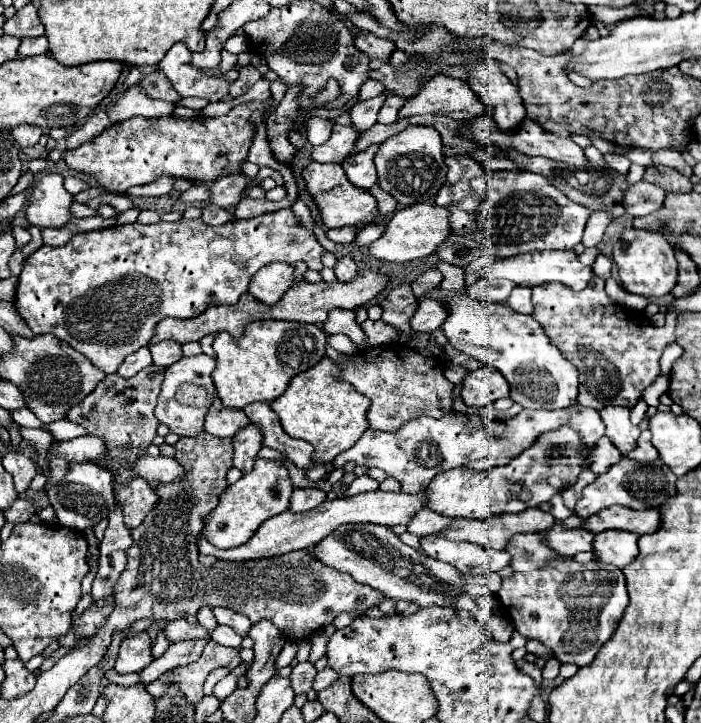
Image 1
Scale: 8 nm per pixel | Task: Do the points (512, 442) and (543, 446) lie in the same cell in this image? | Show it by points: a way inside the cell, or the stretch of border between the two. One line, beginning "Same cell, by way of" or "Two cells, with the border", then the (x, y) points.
Two cells, with the border (509, 462), (523, 450), (526, 450), (526, 447), (529, 447), (530, 443), (533, 443), (538, 435), (554, 430)

